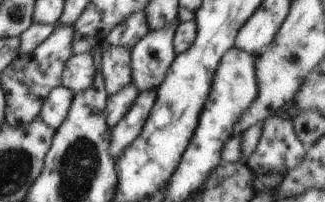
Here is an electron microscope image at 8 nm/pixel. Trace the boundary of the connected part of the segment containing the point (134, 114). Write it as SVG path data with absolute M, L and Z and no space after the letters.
M156 90L140 92L139 98L131 106L131 110L125 115L125 118L111 129L109 154L113 156L115 162L123 154L123 150L129 148L131 140L135 140L135 136L139 136L147 116L155 104L155 96L157 96Z

